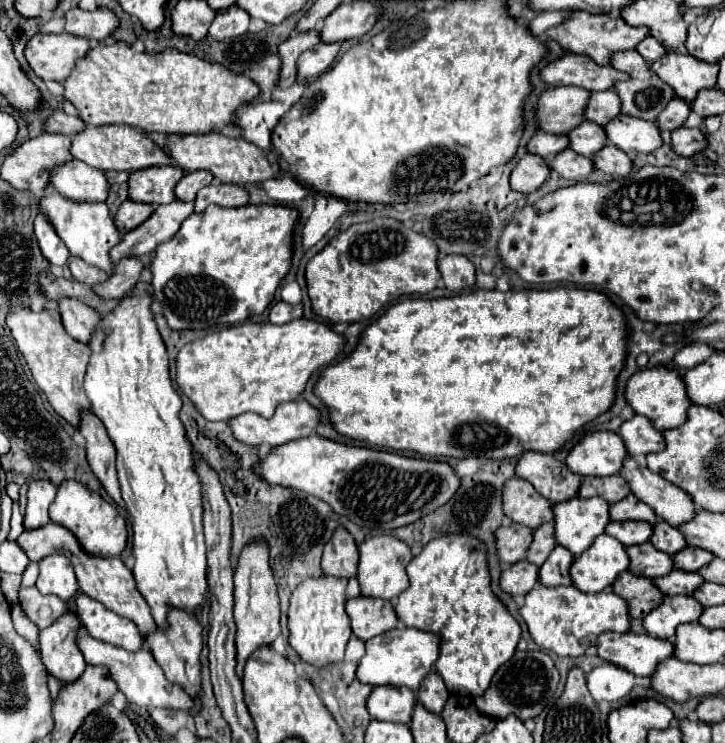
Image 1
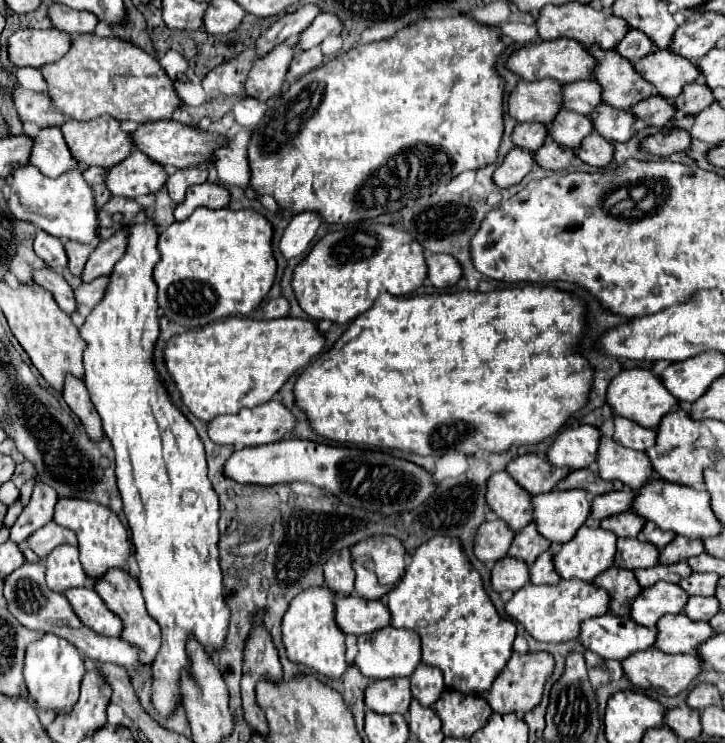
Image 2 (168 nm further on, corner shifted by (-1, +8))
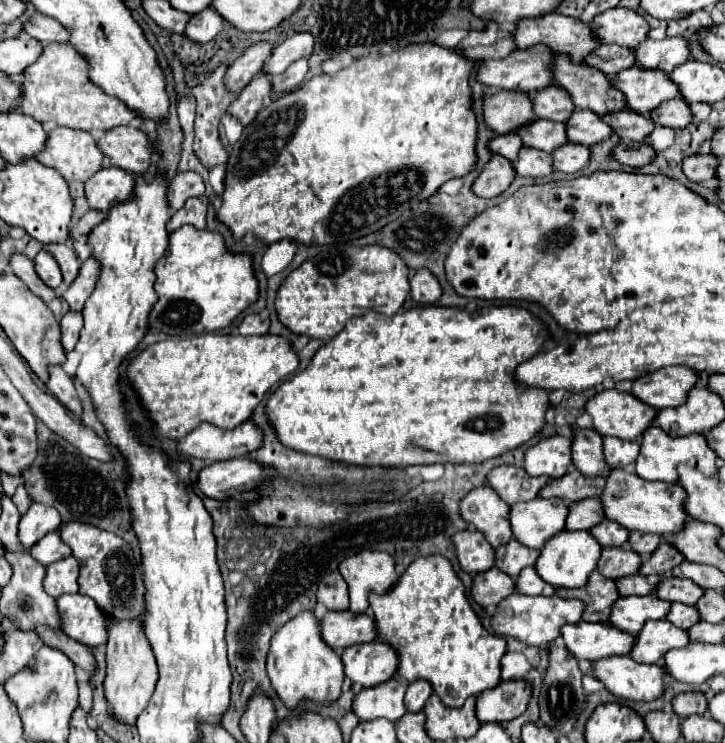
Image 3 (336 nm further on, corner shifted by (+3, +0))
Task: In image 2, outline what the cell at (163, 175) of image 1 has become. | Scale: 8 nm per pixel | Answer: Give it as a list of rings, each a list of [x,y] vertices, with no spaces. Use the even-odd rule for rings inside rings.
[[[141,150],[119,162],[107,174],[107,188],[113,196],[137,198],[159,192],[167,180],[167,172],[161,164],[153,162]]]

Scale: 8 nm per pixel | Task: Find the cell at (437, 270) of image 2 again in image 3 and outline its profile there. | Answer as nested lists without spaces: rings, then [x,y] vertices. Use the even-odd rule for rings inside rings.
[[[425,268],[417,270],[409,278],[409,284],[411,284],[411,298],[417,304],[425,304],[425,306],[435,304],[441,296],[441,286],[437,284],[437,278],[431,272],[425,272]]]

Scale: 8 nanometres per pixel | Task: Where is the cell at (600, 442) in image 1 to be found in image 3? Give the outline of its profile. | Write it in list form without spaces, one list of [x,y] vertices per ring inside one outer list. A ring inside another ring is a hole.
[[[557,434],[551,438],[541,438],[525,452],[523,468],[529,476],[561,478],[571,468],[569,438]]]

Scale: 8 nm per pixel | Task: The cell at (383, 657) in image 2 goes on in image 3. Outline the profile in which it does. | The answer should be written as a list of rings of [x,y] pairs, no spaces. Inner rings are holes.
[[[377,640],[345,648],[341,660],[345,676],[363,688],[383,684],[397,672],[397,654],[389,644],[377,644]]]

